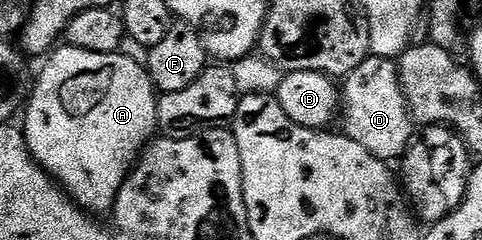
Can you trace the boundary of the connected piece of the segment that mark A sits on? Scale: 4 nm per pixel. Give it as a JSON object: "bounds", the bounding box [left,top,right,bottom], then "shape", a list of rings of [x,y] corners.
{"bounds":[23,47,159,215],"shape":[[[68,47],[58,48],[56,51],[48,54],[45,66],[41,69],[41,74],[36,74],[35,84],[32,86],[29,99],[23,109],[23,132],[25,142],[29,148],[29,153],[38,163],[44,167],[49,176],[69,194],[72,200],[77,202],[80,209],[84,209],[90,215],[101,215],[97,213],[108,214],[113,208],[115,199],[123,187],[123,183],[129,177],[129,172],[137,163],[137,158],[141,156],[146,145],[154,140],[158,132],[157,127],[157,98],[159,96],[156,89],[153,88],[153,81],[149,78],[149,70],[140,61],[132,61],[124,53],[96,53],[95,51],[79,51]]]}

